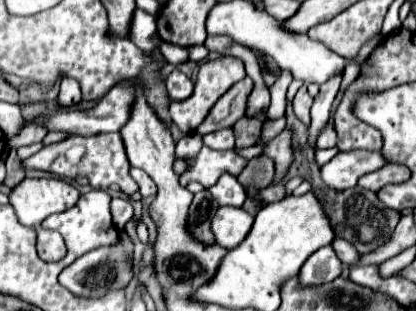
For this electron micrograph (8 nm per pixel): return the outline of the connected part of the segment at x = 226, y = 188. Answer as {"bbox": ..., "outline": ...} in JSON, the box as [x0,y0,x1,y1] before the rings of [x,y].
{"bbox":[209,173,247,207],"outline":[[[223,173],[219,181],[209,189],[209,193],[217,199],[219,205],[235,205],[235,207],[241,207],[247,197],[245,189],[231,173]]]}

